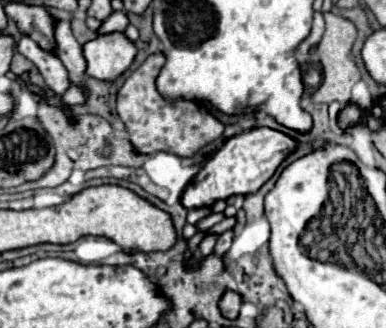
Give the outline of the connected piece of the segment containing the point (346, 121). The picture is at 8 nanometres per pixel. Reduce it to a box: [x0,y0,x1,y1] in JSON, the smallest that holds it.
[338,103,362,129]

